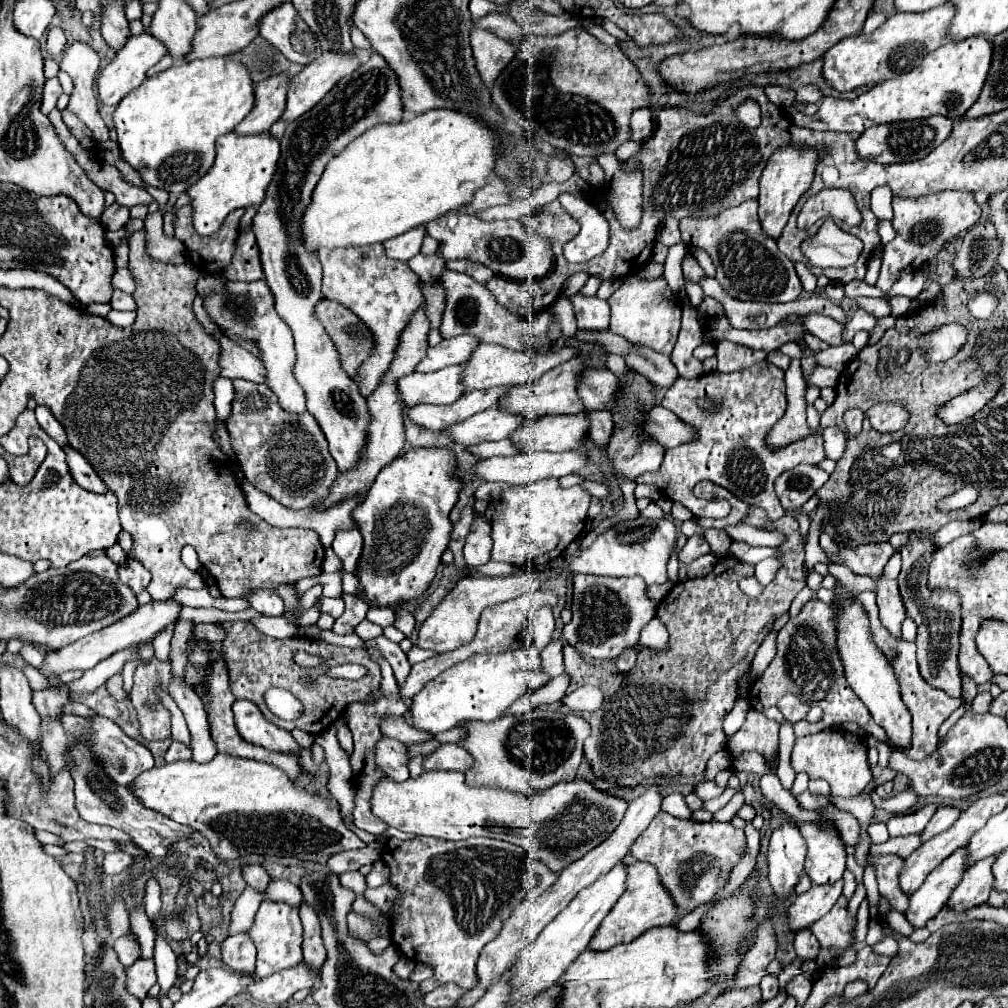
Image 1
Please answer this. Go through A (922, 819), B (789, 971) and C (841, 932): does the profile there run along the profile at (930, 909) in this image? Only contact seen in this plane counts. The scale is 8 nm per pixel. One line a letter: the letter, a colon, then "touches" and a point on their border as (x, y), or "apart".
A: apart
B: apart
C: apart

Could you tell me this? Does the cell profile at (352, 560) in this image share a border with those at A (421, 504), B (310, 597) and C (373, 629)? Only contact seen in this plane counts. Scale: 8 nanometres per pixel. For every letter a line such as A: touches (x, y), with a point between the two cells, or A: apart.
A: touches (362, 549)
B: apart
C: apart

